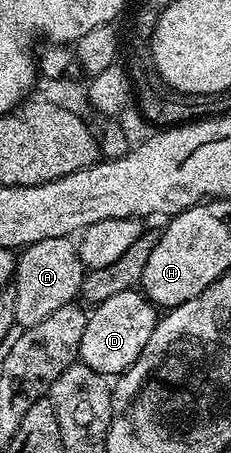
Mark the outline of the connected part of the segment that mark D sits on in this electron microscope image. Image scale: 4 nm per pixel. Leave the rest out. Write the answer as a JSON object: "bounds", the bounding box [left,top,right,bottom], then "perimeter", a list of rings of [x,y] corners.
{"bounds":[79,290,158,378],"perimeter":[[[122,290],[122,294],[106,298],[106,302],[91,309],[86,322],[86,334],[82,334],[79,363],[109,378],[119,376],[133,364],[138,354],[142,354],[146,342],[150,342],[150,334],[154,334],[157,319],[158,309],[143,291]]]}

